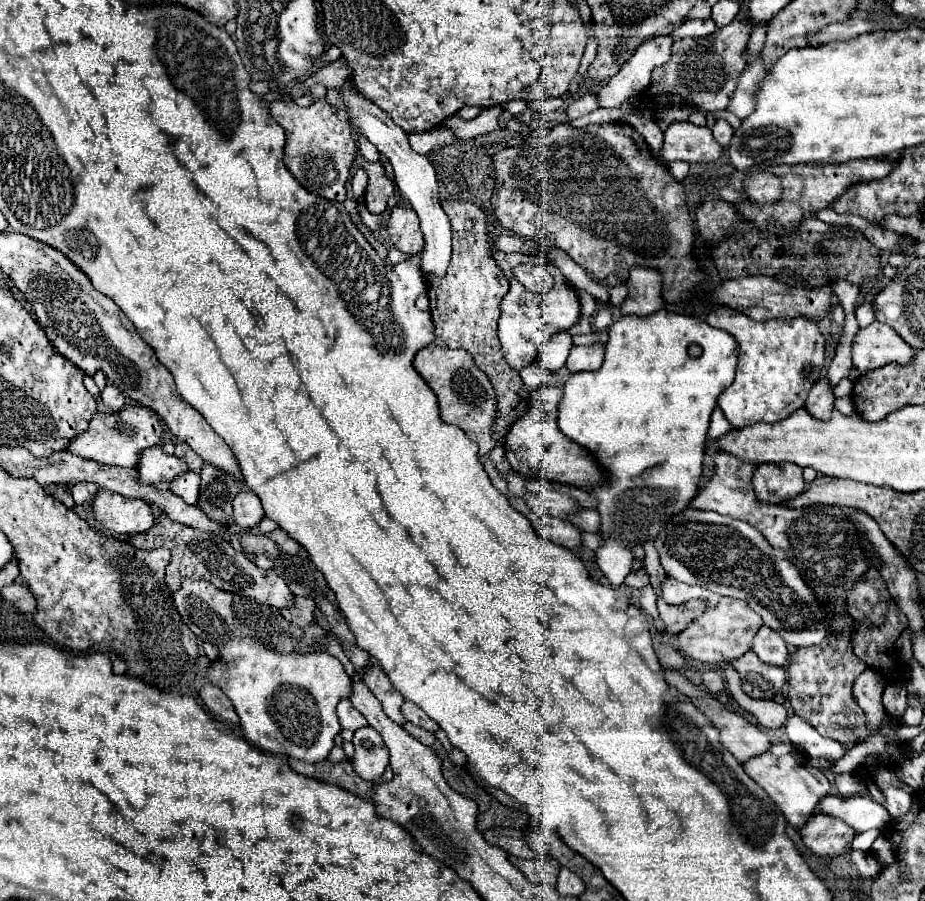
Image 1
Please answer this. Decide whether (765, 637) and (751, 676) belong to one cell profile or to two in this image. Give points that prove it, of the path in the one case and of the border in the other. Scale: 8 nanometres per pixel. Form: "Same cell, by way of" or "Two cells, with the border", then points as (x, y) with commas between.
Two cells, with the border (750, 651), (754, 652), (766, 664), (782, 666), (782, 668), (787, 669)

